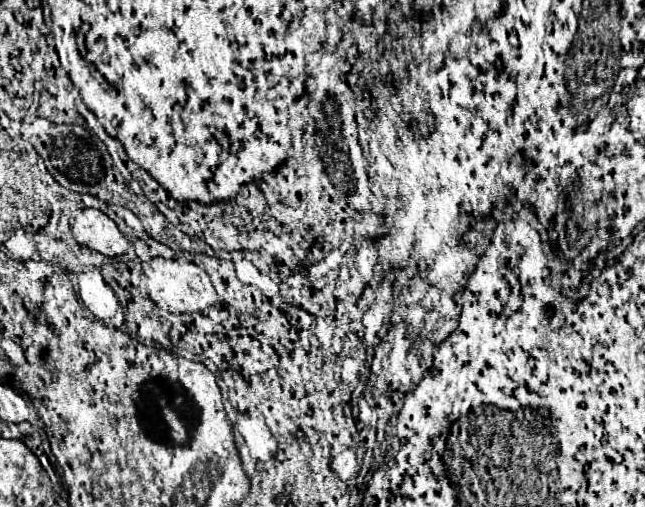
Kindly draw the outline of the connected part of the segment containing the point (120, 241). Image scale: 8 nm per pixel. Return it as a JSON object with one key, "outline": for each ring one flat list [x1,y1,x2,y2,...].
{"outline":[[84,208,72,224,74,240,104,256,122,256,128,248,128,240,118,226,100,210]]}

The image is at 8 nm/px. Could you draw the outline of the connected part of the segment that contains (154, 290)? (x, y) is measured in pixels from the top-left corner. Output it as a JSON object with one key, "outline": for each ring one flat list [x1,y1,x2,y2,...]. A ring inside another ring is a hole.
{"outline":[[156,256,150,260,150,268,148,268,146,276,148,276,148,294,156,302,156,306,162,310,192,314,192,312,200,312,216,302,216,292,214,292,214,286,210,284,208,274,190,260]]}

